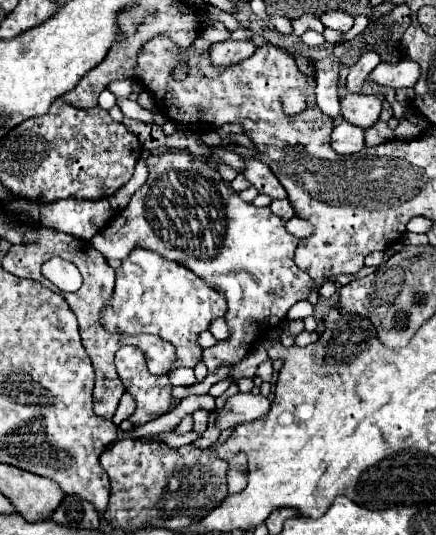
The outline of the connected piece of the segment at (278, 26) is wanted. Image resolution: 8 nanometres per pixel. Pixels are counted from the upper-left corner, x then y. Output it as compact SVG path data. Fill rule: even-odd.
M269 16L267 22L269 22L275 30L279 30L281 34L291 34L291 32L293 32L291 22L289 22L287 18L283 18L283 16Z

